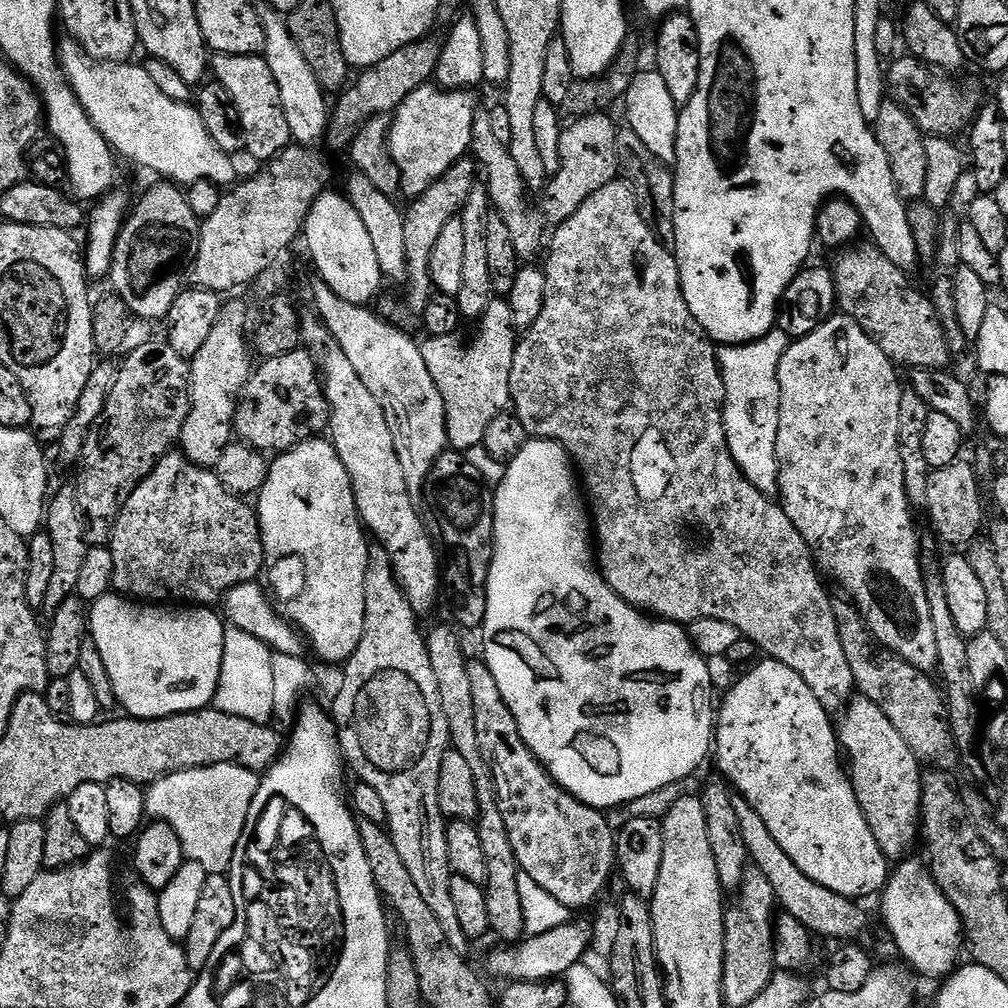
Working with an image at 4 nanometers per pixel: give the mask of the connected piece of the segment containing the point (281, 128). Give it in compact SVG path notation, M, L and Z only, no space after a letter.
M216 54L211 57L210 72L214 80L230 94L233 105L237 108L245 134L247 154L260 160L259 162L267 162L276 159L293 143L290 125L286 122L286 110L282 110L282 98L278 95L278 82L274 82L274 74L263 55Z

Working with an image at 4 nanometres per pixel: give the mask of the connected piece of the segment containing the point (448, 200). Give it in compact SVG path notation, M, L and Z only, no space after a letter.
M465 158L454 162L454 166L450 166L450 170L446 170L446 174L442 174L442 178L438 178L434 182L434 186L430 186L430 190L426 190L409 203L412 205L406 208L404 212L404 225L406 226L406 262L408 263L406 285L408 284L409 309L404 308L404 304L400 300L381 299L379 301L379 304L381 304L378 304L378 311L390 323L397 326L403 325L405 323L403 320L410 319L412 312L416 315L416 318L423 317L429 297L434 292L432 279L430 278L430 270L428 269L430 254L434 250L434 242L438 242L438 238L442 234L446 222L450 222L459 217L460 211L464 209L466 198L470 198L470 190L477 183L478 165L475 159Z

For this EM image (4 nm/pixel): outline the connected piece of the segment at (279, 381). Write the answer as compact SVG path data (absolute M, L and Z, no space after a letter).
M297 350L264 360L246 382L236 401L234 432L249 448L261 454L289 452L303 440L321 435L329 427L330 409L324 397L320 369L311 351Z

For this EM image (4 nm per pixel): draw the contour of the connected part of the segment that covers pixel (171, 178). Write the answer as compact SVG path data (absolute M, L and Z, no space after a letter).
M71 38L59 41L58 63L94 127L123 159L125 156L157 172L160 175L157 177L180 186L199 180L228 186L237 179L233 157L215 144L198 108L191 103L183 104L174 102L174 98L166 98L139 63L93 62L84 53L83 46Z

